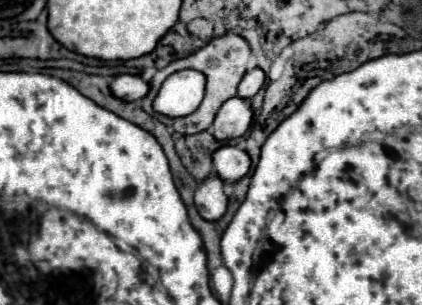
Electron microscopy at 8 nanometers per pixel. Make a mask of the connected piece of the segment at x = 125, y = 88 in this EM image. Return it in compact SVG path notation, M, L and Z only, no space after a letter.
M122 74L122 76L114 78L114 82L110 84L110 92L116 98L124 100L124 102L136 102L136 100L140 100L140 98L146 96L148 84L140 76Z

